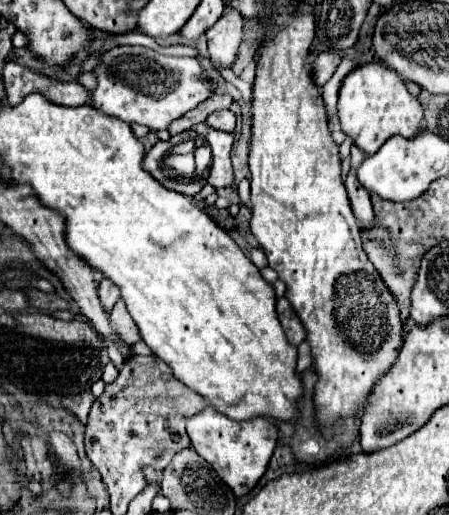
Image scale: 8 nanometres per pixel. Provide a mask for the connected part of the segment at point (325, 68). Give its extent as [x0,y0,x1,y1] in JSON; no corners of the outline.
[314,51,340,87]

